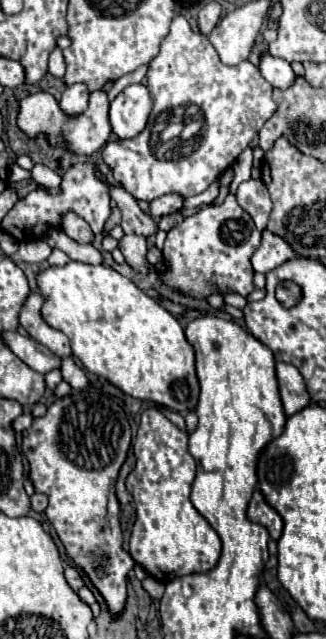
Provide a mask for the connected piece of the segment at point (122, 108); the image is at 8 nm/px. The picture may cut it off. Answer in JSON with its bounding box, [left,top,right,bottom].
[109,84,153,140]

